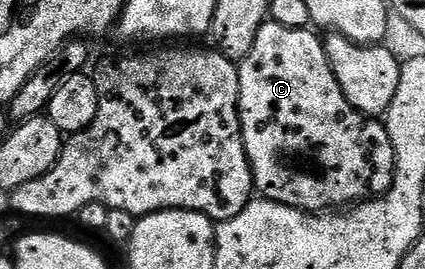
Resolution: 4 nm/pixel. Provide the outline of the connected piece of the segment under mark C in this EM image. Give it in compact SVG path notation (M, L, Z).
M267 19L256 33L256 42L252 42L252 50L238 64L240 78L240 94L238 95L238 122L242 133L242 141L246 147L246 157L254 175L254 186L257 195L264 200L280 202L284 206L299 208L302 212L326 214L331 210L342 210L364 200L373 200L382 196L392 186L394 181L394 151L392 142L388 138L388 130L381 119L365 116L356 111L344 98L344 90L340 90L340 82L336 82L336 74L332 74L332 66L328 62L328 54L323 37L310 28L289 28L280 26L274 20Z

